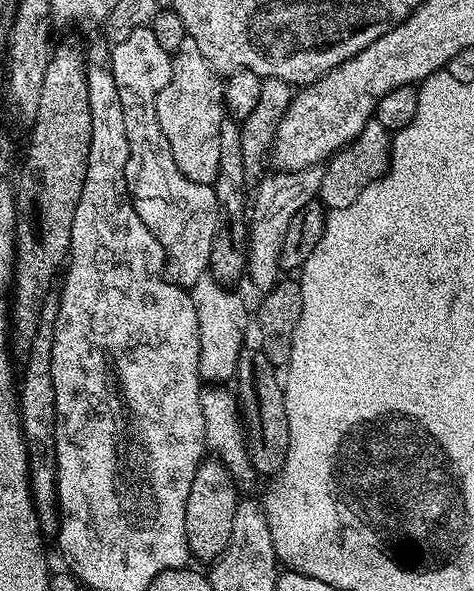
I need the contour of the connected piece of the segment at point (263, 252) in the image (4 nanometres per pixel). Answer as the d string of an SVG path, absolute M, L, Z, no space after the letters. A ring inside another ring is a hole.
M321 165L305 166L302 170L267 173L257 183L258 203L253 203L248 214L248 241L246 244L245 277L261 292L269 292L278 285L283 273L280 264L280 248L284 248L284 236L292 220L309 203L315 201L320 184L324 180ZM279 274L279 275L278 275Z

